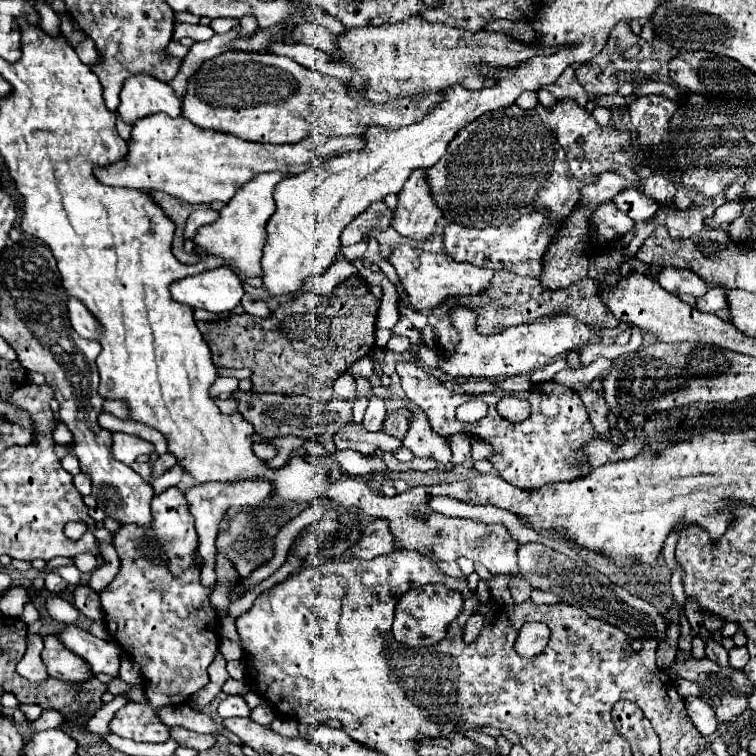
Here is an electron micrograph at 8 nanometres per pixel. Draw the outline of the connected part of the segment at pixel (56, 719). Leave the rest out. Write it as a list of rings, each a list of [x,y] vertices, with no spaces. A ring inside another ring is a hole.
[[[45,710],[36,721],[32,722],[31,733],[58,728],[64,721],[65,718],[58,711]]]

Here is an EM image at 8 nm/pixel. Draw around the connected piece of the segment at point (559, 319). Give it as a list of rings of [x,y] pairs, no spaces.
[[[456,305],[450,309],[448,317],[454,329],[458,329],[462,339],[452,355],[440,357],[438,367],[452,377],[510,377],[510,375],[536,371],[552,363],[556,357],[582,347],[590,339],[600,337],[600,333],[604,331],[598,325],[586,325],[578,321],[570,313],[552,313],[552,315],[542,315],[532,323],[512,325],[502,333],[486,337],[476,331],[478,317],[473,310]]]

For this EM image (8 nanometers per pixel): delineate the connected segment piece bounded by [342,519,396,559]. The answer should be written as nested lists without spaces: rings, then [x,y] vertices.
[[[372,519],[364,527],[360,541],[352,549],[342,553],[342,559],[348,559],[348,557],[368,559],[368,557],[392,553],[394,549],[396,549],[396,539],[394,539],[394,535],[390,531],[388,521],[386,519]]]

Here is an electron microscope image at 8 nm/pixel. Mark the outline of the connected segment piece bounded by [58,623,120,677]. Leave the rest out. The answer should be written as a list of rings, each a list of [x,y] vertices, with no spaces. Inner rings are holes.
[[[64,625],[58,631],[58,641],[70,649],[72,653],[80,655],[88,661],[94,675],[108,673],[112,677],[118,675],[120,669],[120,647],[116,643],[104,641],[94,637],[90,631],[82,629],[80,625]]]

